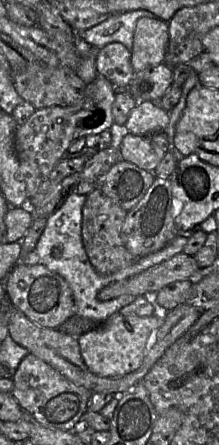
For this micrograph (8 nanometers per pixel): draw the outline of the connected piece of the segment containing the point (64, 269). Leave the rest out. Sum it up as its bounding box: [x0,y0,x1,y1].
[20,192,201,323]

